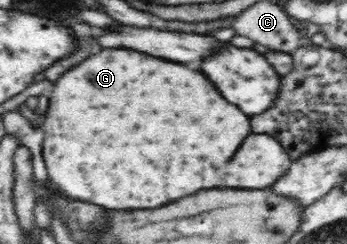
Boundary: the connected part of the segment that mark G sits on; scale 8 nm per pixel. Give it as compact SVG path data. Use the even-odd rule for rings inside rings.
M102 50L62 74L54 84L42 130L46 134L42 152L49 179L54 187L58 186L56 190L68 199L98 204L110 210L158 208L206 188L202 186L202 172L212 170L206 166L210 148L230 148L232 164L224 168L222 184L230 188L268 188L290 168L292 162L286 149L272 136L250 134L248 116L238 106L222 98L204 74L134 50Z

